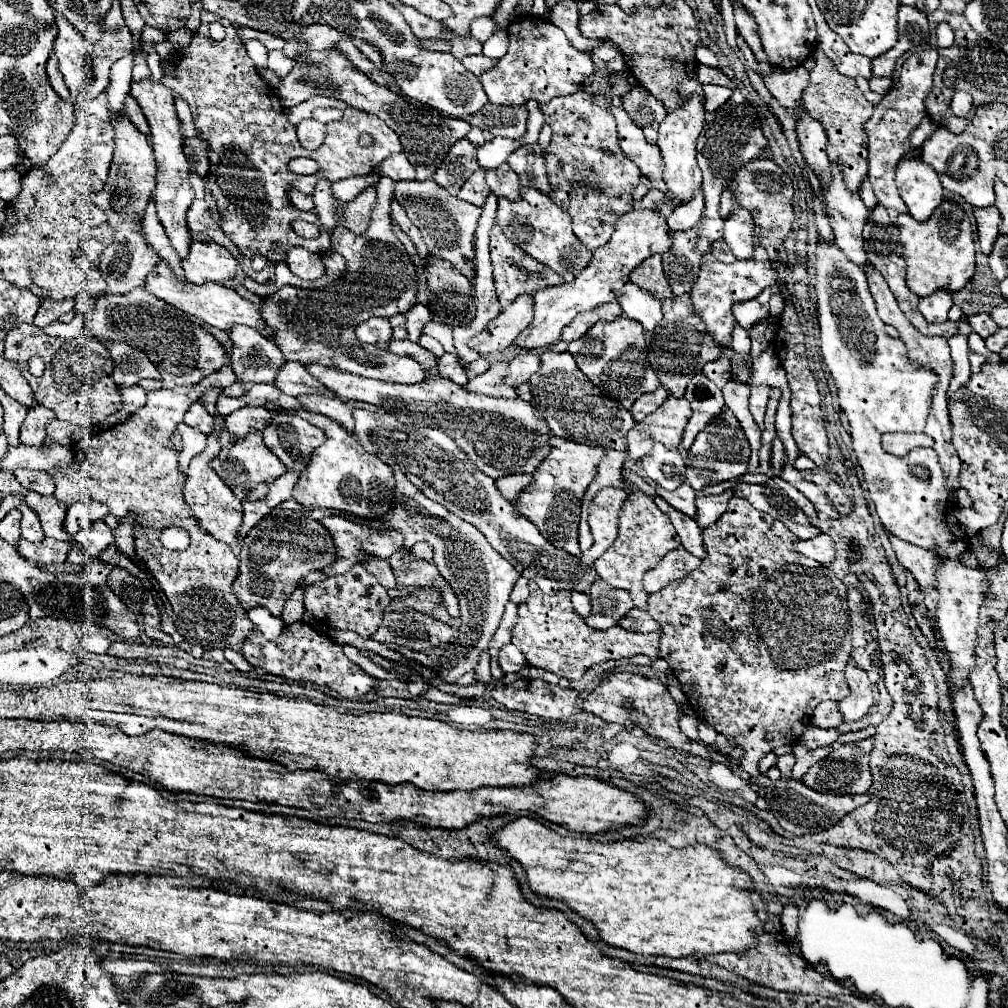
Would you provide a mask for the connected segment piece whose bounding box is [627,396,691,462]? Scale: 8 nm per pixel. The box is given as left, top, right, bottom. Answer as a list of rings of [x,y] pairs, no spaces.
[[[669,396],[653,414],[649,414],[643,422],[635,422],[635,426],[629,430],[627,434],[627,440],[629,440],[629,456],[631,460],[641,460],[653,442],[661,442],[665,444],[669,450],[675,450],[679,444],[681,444],[681,436],[683,436],[683,430],[685,430],[685,424],[687,424],[687,418],[691,418],[691,408],[689,408],[689,402],[685,398],[673,398]]]

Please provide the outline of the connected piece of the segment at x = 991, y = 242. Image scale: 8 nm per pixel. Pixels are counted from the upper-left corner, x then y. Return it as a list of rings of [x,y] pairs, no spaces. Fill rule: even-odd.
[[[989,206],[989,208],[975,210],[975,218],[977,218],[977,230],[979,230],[979,248],[985,256],[989,256],[999,236],[1001,214],[999,210],[995,210],[995,206]]]

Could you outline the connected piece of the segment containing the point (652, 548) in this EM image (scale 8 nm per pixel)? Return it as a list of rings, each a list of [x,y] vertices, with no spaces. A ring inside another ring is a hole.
[[[631,488],[623,508],[619,510],[619,536],[617,540],[609,546],[609,550],[593,562],[597,574],[609,582],[615,584],[615,588],[623,588],[631,592],[631,598],[637,608],[645,610],[647,608],[647,592],[641,588],[641,578],[643,574],[653,568],[667,552],[679,548],[681,542],[677,540],[675,528],[671,526],[671,520],[667,514],[663,514],[653,498],[641,490]]]

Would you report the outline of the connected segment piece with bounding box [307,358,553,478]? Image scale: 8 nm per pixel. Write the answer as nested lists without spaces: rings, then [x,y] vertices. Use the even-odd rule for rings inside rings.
[[[435,358],[431,360],[431,368],[425,368],[429,372],[427,380],[423,384],[413,384],[413,386],[341,372],[335,366],[309,364],[307,370],[315,380],[319,380],[329,392],[339,396],[341,400],[369,402],[393,414],[403,424],[443,430],[449,438],[455,438],[455,444],[471,458],[471,462],[491,478],[517,474],[517,472],[533,474],[553,448],[551,446],[553,434],[545,418],[539,416],[539,410],[535,408],[533,402],[521,398],[517,400],[491,398],[485,394],[469,392],[453,384],[451,380],[441,378],[435,368]]]

